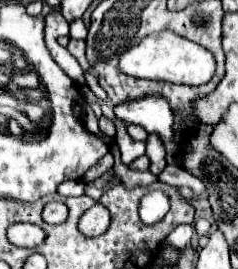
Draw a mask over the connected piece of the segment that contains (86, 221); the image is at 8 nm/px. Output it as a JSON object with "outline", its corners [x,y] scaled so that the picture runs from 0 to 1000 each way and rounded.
{"outline":[[[366,691],[357,721],[399,747],[399,762],[332,814],[332,859],[357,866],[370,881],[433,874],[462,840],[462,792],[450,770],[433,770],[433,755],[420,755],[433,710]]]}

